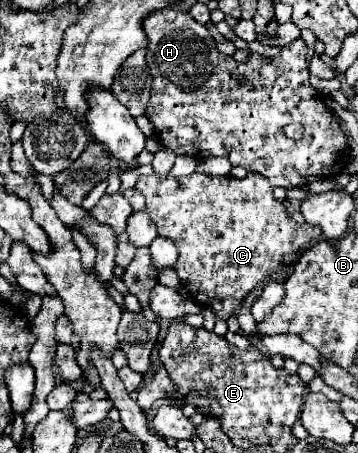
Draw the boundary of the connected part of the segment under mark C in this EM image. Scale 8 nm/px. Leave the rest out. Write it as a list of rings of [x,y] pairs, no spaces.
[[[197,171],[191,173],[191,175],[187,175],[187,177],[157,177],[157,175],[145,177],[145,175],[141,175],[139,181],[137,181],[137,185],[135,185],[135,189],[139,189],[139,191],[145,195],[145,199],[147,199],[147,213],[149,213],[151,221],[157,225],[157,233],[159,233],[161,237],[173,239],[175,245],[177,245],[177,249],[179,249],[179,259],[177,259],[177,263],[175,263],[175,271],[177,271],[177,275],[179,275],[179,279],[181,279],[181,285],[185,287],[185,291],[187,291],[197,303],[201,303],[201,305],[205,305],[205,307],[211,307],[211,309],[215,311],[215,315],[221,317],[221,319],[227,319],[227,317],[233,315],[233,313],[237,315],[237,313],[239,313],[241,299],[243,299],[255,285],[259,285],[265,275],[277,273],[277,279],[275,279],[275,281],[281,281],[281,277],[279,277],[279,265],[281,265],[281,263],[283,263],[283,265],[295,263],[295,261],[299,259],[299,255],[303,253],[303,249],[311,247],[311,241],[321,235],[321,229],[319,229],[319,227],[313,227],[313,225],[309,225],[309,223],[297,223],[297,221],[293,221],[293,219],[287,215],[285,207],[273,197],[269,179],[265,179],[263,175],[257,175],[257,173],[247,173],[247,177],[243,177],[243,179],[235,179],[235,177],[213,177],[213,175],[205,175],[205,173],[197,173]]]

